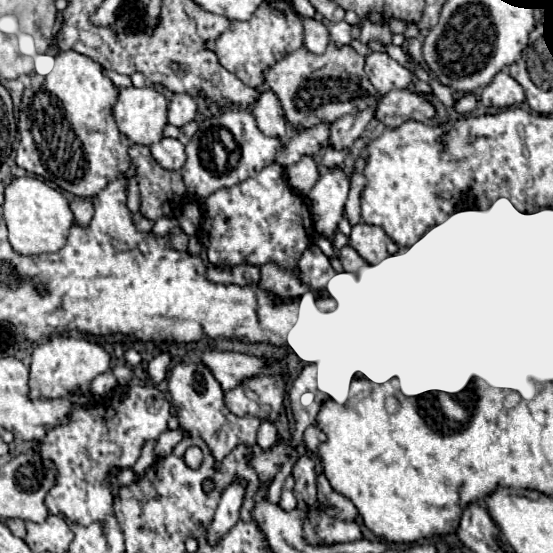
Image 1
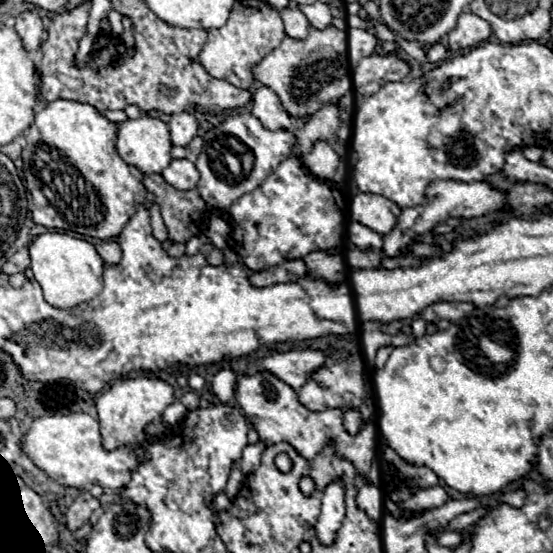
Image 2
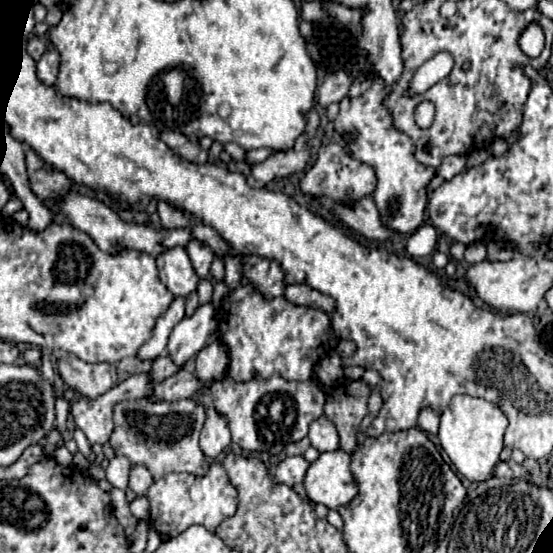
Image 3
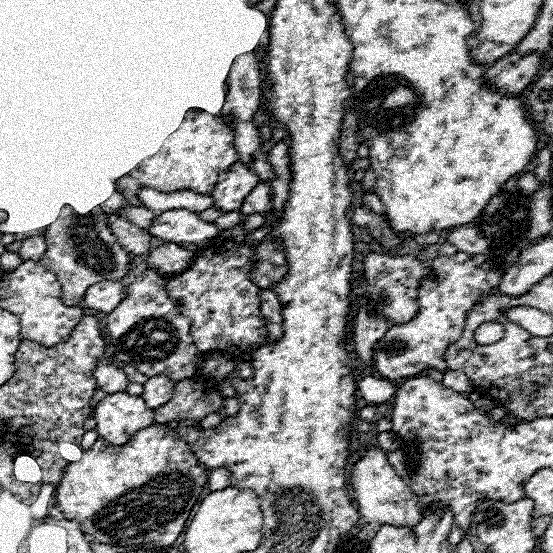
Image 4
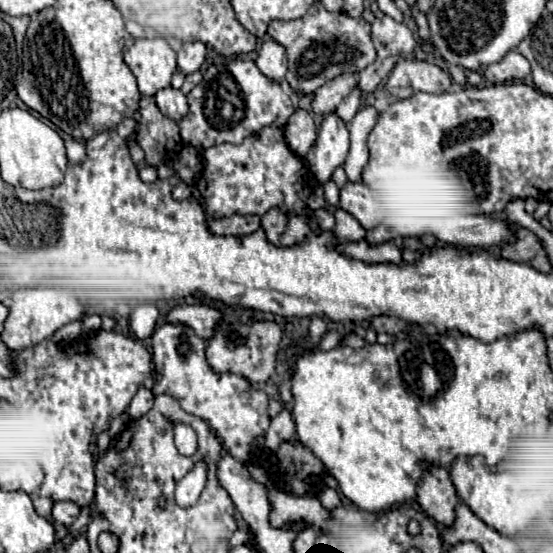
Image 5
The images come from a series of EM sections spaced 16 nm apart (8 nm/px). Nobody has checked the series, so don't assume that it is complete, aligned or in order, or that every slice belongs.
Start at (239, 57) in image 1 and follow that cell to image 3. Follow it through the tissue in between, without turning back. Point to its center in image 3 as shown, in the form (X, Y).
(177, 500)

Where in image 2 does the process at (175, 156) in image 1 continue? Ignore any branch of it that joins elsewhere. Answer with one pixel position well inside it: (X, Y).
(179, 174)

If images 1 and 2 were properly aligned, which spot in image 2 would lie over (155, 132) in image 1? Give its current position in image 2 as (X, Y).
(162, 158)

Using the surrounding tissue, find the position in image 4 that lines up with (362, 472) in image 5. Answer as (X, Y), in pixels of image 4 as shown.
(497, 153)

